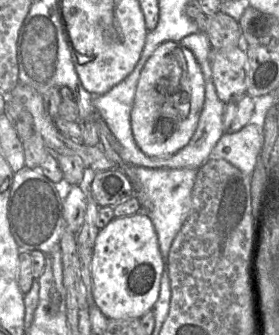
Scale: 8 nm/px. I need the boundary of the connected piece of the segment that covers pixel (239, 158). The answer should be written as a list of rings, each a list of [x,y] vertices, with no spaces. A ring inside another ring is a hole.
[[[249,123],[238,132],[224,134],[213,148],[210,159],[223,159],[251,176],[263,142],[263,131]]]

